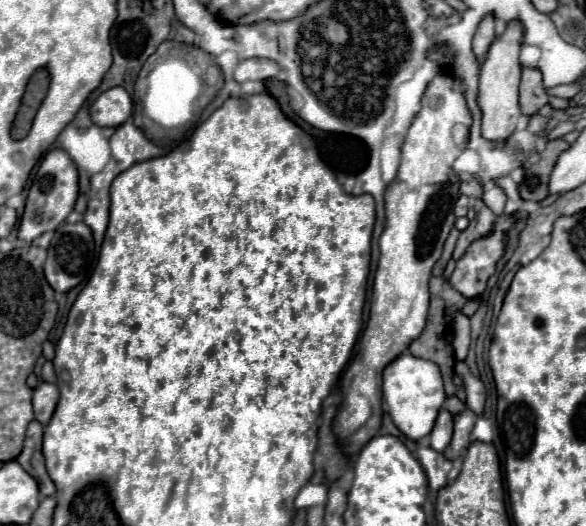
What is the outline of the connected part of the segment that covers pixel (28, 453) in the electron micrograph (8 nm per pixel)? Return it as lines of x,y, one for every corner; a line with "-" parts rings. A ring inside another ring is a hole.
32,420
28,424
24,450
20,452
20,456
16,460
32,478
36,478
42,496
54,496
56,488
54,488
50,476
46,474
46,468
44,468
44,458
42,458
42,424
38,420

